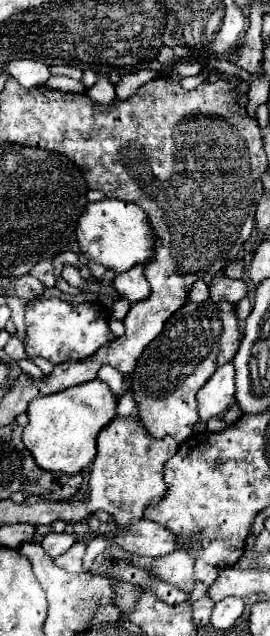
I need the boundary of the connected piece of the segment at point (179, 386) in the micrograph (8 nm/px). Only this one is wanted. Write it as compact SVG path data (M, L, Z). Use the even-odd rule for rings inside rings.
M226 301L186 303L164 323L162 333L142 351L130 377L138 417L148 435L156 439L170 435L178 443L192 435L192 427L198 421L196 393L220 363L234 359L240 339L242 325L236 317L234 305Z

